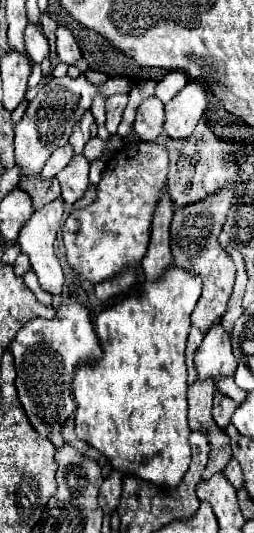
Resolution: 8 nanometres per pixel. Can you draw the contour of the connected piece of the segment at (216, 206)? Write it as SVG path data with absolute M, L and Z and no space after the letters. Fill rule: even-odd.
M220 189L212 193L212 197L206 197L204 201L196 201L192 205L186 205L184 209L176 209L170 225L170 245L172 245L174 265L198 273L204 281L202 295L192 313L192 325L196 325L202 333L206 333L214 323L220 321L234 287L234 263L218 243L218 235L234 203L236 203L236 195L230 189Z

